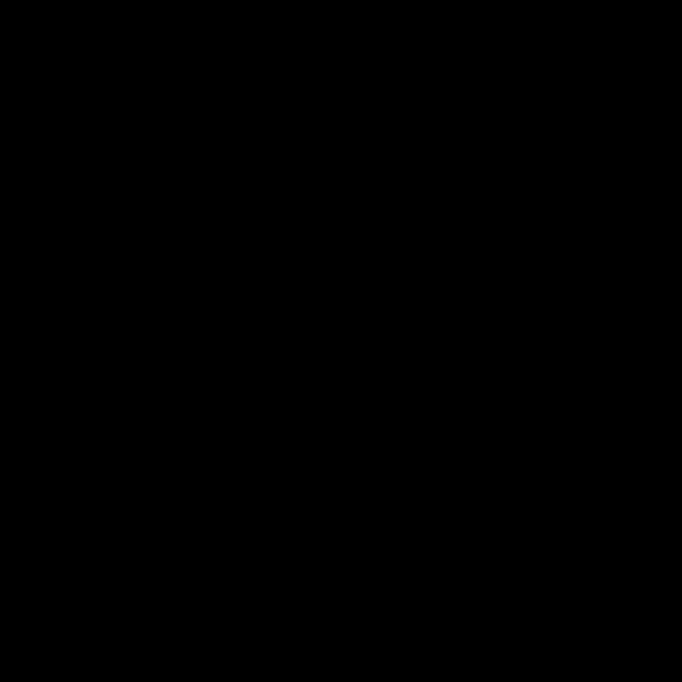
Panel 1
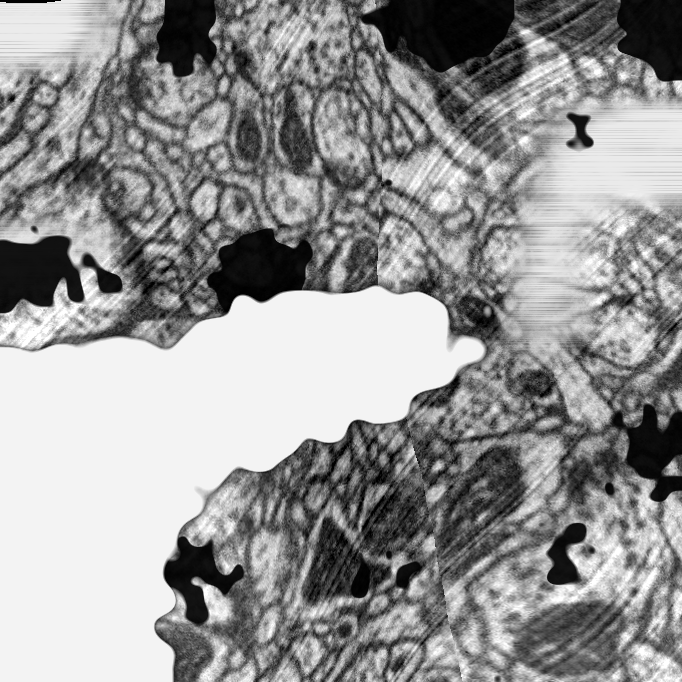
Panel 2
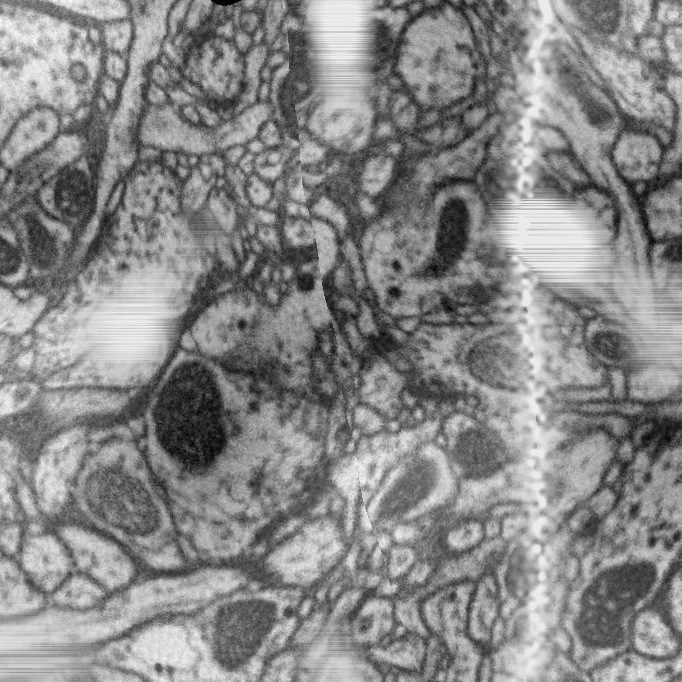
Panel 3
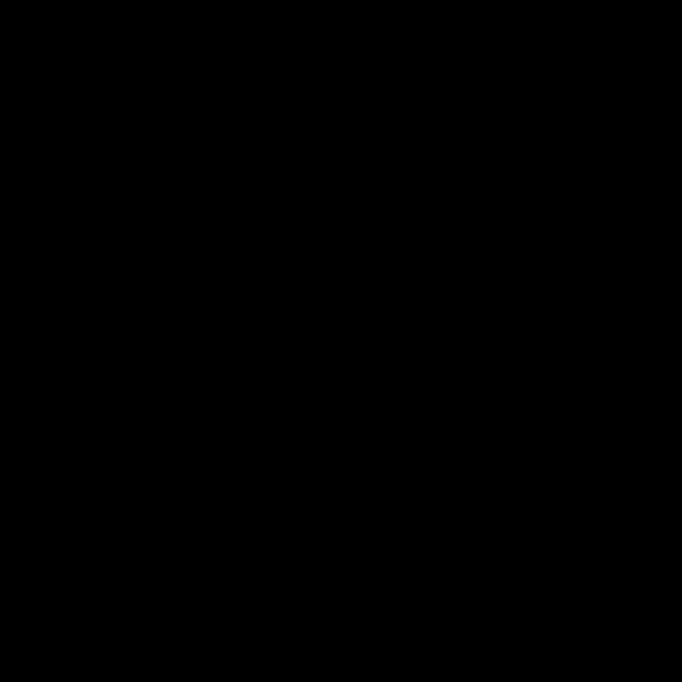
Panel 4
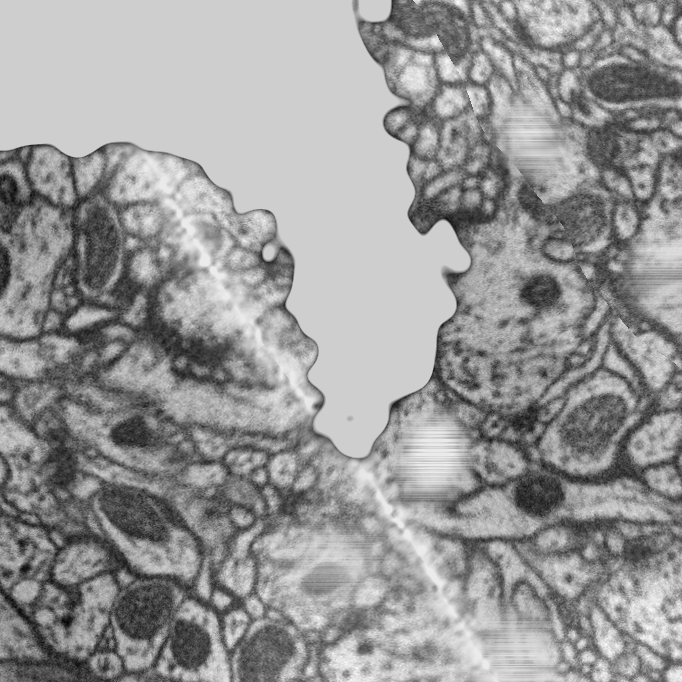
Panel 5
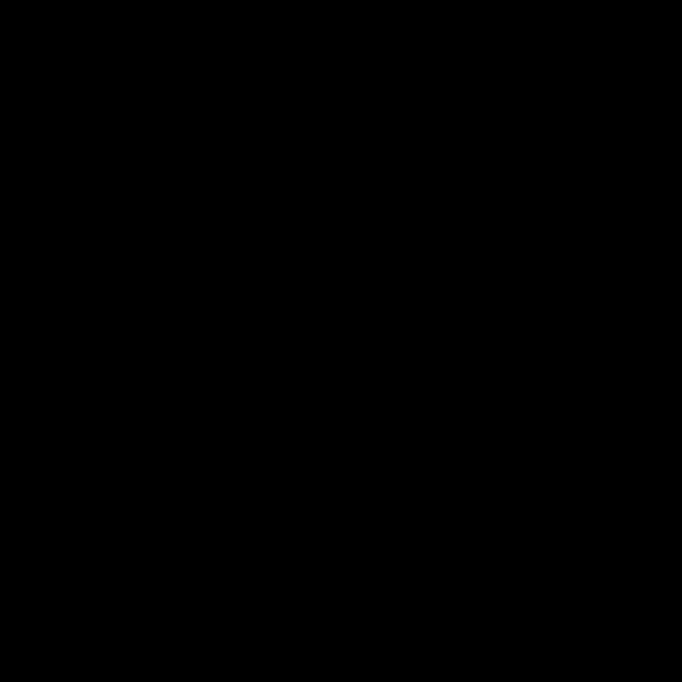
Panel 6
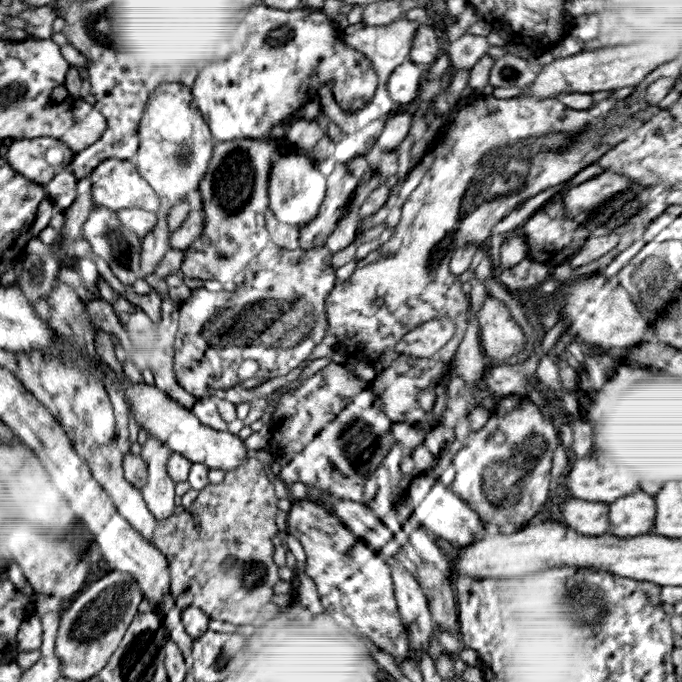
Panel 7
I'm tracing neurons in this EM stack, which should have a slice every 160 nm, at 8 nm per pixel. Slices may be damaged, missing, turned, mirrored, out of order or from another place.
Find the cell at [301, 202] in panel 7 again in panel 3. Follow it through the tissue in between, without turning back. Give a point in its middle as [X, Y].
[280, 340]

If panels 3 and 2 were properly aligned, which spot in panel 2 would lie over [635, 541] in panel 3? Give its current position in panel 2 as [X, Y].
[599, 571]

